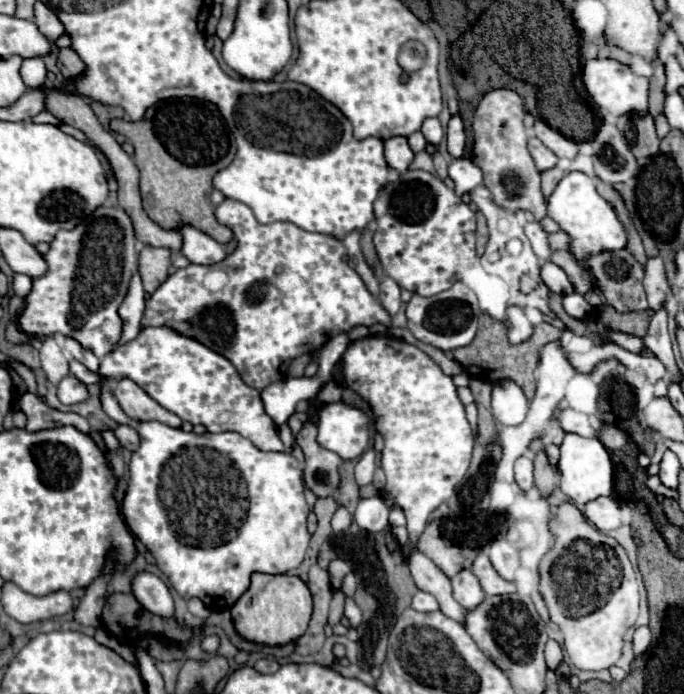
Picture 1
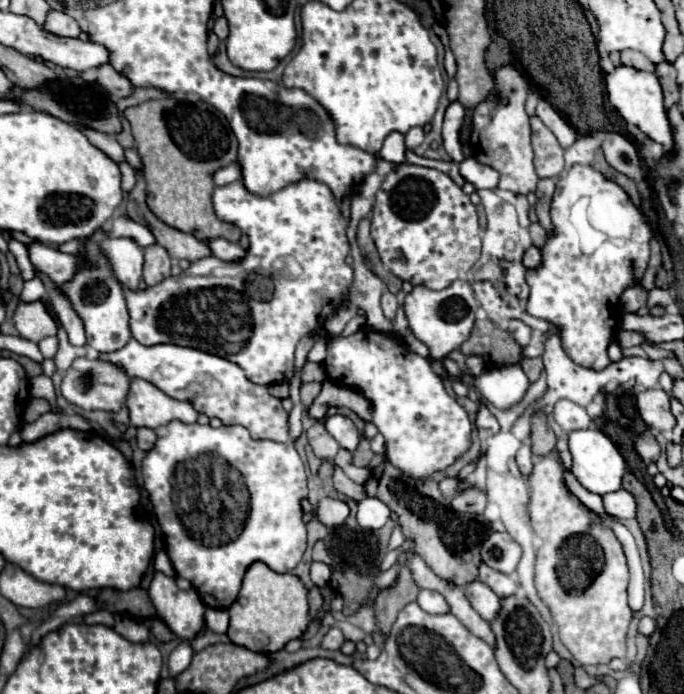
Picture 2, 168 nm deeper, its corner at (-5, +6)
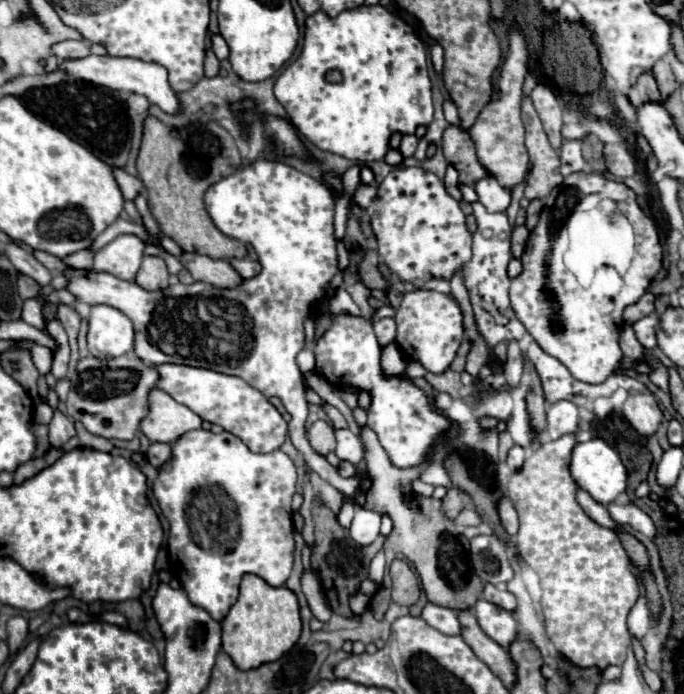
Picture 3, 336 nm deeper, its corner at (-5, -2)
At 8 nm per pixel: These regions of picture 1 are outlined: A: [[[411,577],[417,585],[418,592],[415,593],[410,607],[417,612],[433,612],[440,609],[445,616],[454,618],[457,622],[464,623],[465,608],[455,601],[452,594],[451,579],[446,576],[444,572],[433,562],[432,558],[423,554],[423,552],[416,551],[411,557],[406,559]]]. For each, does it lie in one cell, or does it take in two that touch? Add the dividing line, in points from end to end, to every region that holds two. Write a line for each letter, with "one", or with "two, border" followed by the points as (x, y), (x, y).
A: two, border (418, 590), (428, 591), (436, 599), (440, 608)

